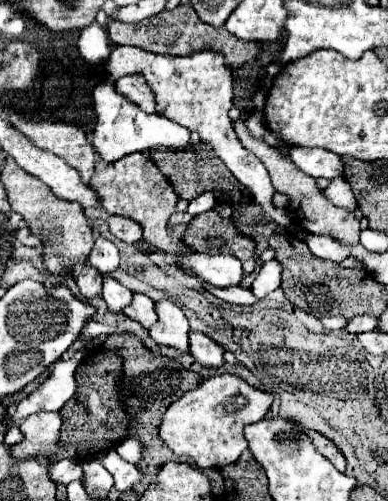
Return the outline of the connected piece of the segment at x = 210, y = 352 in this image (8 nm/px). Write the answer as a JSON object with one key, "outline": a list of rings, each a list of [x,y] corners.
{"outline":[[[189,333],[189,353],[207,367],[223,365],[223,347],[217,345],[211,337],[205,333]]]}

